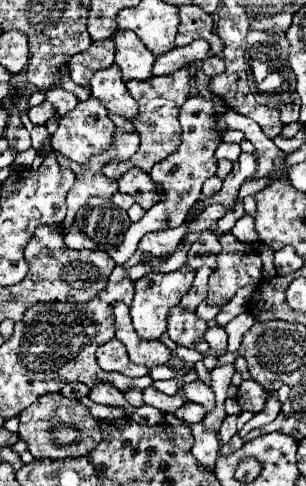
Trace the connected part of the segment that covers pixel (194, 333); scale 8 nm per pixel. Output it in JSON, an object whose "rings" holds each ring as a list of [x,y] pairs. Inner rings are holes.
{"rings":[[[180,305],[172,307],[168,315],[168,335],[174,343],[196,349],[202,355],[210,355],[210,347],[204,339],[206,329],[208,329],[206,321],[196,317],[196,313],[186,311]]]}

